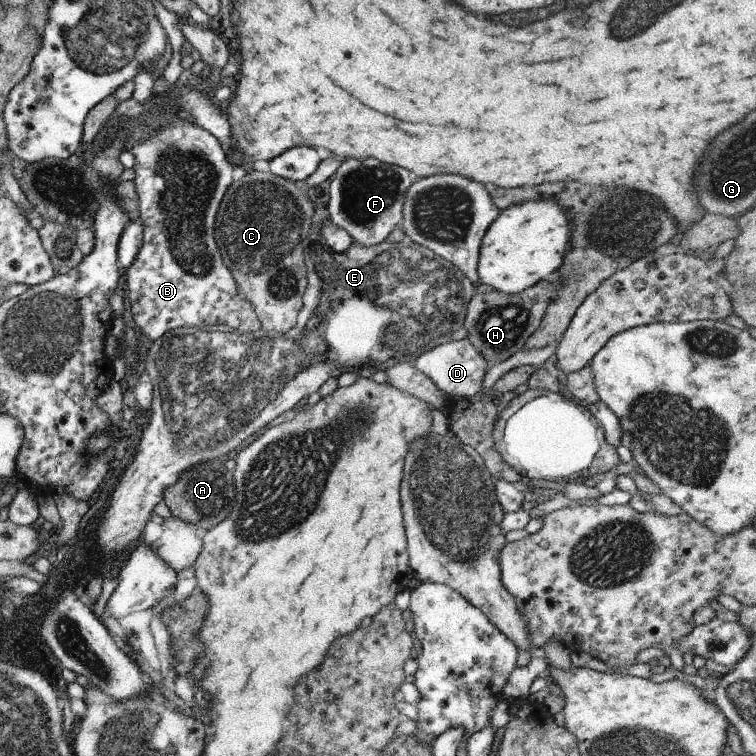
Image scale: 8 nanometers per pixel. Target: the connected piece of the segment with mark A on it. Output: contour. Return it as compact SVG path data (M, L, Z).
M221 460L199 462L187 468L187 472L183 472L175 484L163 490L163 502L169 509L171 517L179 518L183 522L191 522L193 526L204 530L215 528L221 520L229 516L235 502L232 471L227 470Z

